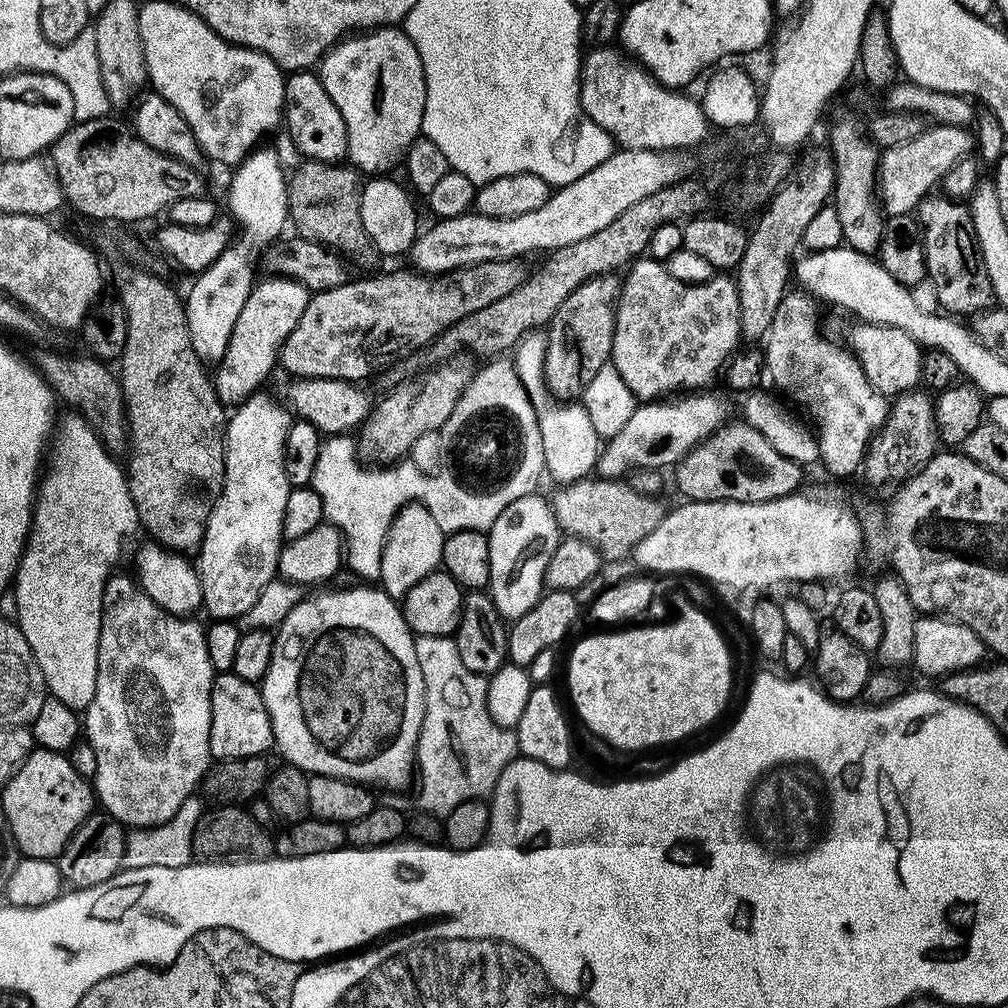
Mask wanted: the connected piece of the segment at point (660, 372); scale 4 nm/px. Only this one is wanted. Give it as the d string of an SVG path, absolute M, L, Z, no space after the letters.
M641 258L632 261L627 269L628 277L624 276L619 295L615 302L616 321L614 322L613 348L610 363L621 375L622 381L633 392L637 401L656 402L661 398L671 397L673 394L684 394L689 390L704 390L707 384L712 384L721 375L722 369L727 365L733 352L741 347L740 335L740 303L738 302L738 286L735 279L728 274L713 274L703 284L691 284L690 281L679 281L670 274L667 263L651 258Z

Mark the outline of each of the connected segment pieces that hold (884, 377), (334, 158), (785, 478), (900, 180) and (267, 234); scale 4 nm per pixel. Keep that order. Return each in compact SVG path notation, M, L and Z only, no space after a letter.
M856 322L853 325L848 332L847 347L862 366L870 384L882 395L895 398L904 392L913 391L921 383L924 352L920 343L914 338L910 338L910 334L906 334L906 330L863 322Z
M315 71L294 72L285 79L283 123L286 128L288 124L288 136L292 139L293 146L301 152L301 157L331 164L339 164L347 157L346 122L342 122L342 113L338 111L338 106L334 106L334 98L330 98L330 94L326 94L326 86L322 86L319 75Z
M747 422L725 423L712 436L680 459L675 465L676 488L688 502L698 500L733 500L743 504L761 504L793 495L805 469L790 458L778 454L754 426Z
M936 124L902 146L883 149L878 173L878 204L888 216L915 213L917 204L941 183L945 174L962 158L973 155L976 137L959 124Z
M257 147L244 159L243 164L233 171L236 173L233 174L232 185L228 188L228 208L232 211L230 216L238 225L239 231L240 228L244 231L244 237L241 240L239 238L233 239L223 254L206 271L199 273L193 279L196 281L193 282L192 289L189 290L188 296L186 294L186 299L183 301L194 351L198 358L208 366L219 364L230 346L230 334L234 334L234 322L238 322L238 314L242 314L242 306L246 306L246 298L250 298L254 281L257 279L257 269L254 265L257 263L260 253L268 245L275 244L281 239L282 233L280 231L283 230L284 224L286 228L289 223L286 172L284 176L283 170L280 169L279 154L264 147Z

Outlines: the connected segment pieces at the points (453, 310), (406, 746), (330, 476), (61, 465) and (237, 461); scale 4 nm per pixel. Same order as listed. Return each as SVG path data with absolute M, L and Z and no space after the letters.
M491 260L478 262L453 272L425 274L415 270L408 272L384 272L381 276L368 276L365 280L349 279L348 283L334 290L315 293L309 299L298 326L290 330L286 342L280 347L279 367L289 372L289 377L310 379L338 379L363 382L367 376L380 372L384 367L395 365L399 356L419 353L433 344L450 326L462 318L506 298L510 290L517 288L526 278L526 272L519 268L516 260Z
M362 586L366 588L332 588L327 590L316 590L313 596L305 595L300 603L294 606L294 610L290 610L290 614L286 614L286 618L275 629L274 635L274 658L270 658L270 670L266 670L266 678L259 685L260 692L264 695L266 702L266 710L270 714L270 722L272 723L272 738L275 747L280 747L279 755L283 757L289 764L293 764L295 768L301 768L304 772L315 774L318 776L337 776L338 778L346 778L347 780L357 780L359 784L367 784L369 786L377 786L381 784L384 788L400 788L408 780L408 775L413 775L414 765L416 762L416 747L418 746L418 734L422 730L422 718L424 717L424 679L422 678L422 666L418 666L418 654L416 653L416 641L413 633L409 631L406 618L401 612L401 605L395 599L392 599L376 586Z
M494 358L485 364L473 373L472 380L440 431L441 436L448 440L464 424L468 428L476 428L480 419L496 416L496 433L477 442L472 464L456 464L453 468L444 466L435 473L418 470L408 458L369 466L362 459L357 441L351 435L329 435L321 443L310 486L318 498L322 498L324 520L333 524L344 537L346 568L366 579L363 581L379 581L388 528L400 508L412 501L428 507L445 534L458 530L487 533L510 502L537 491L536 483L546 471L535 410L511 359Z
M70 414L59 421L54 428L54 443L47 449L46 463L42 468L42 475L36 489L36 503L32 506L32 528L28 531L28 540L24 544L24 552L20 555L20 564L16 567L14 591L18 598L18 614L15 623L20 625L22 634L42 670L42 678L49 693L54 698L66 702L66 706L77 710L87 710L94 698L94 690L98 686L98 642L102 630L102 618L104 617L104 591L108 585L108 577L117 571L116 563L120 560L120 551L124 548L124 540L128 540L137 531L141 531L142 525L138 516L138 510L134 506L134 498L130 498L128 489L128 477L113 453L106 450L104 441L101 440L88 421L79 414Z
M257 394L248 397L243 404L235 409L236 412L227 417L226 431L224 434L224 489L220 491L220 497L216 500L216 505L212 507L210 518L206 522L206 534L200 543L200 551L195 557L194 563L197 572L200 573L200 581L202 582L202 598L204 599L203 611L209 612L212 620L235 620L239 621L242 614L246 614L246 610L250 610L250 606L254 606L254 602L258 602L258 598L262 598L262 590L266 590L266 586L272 580L277 579L277 568L279 566L279 554L284 540L284 531L282 530L282 514L286 510L286 498L290 491L290 485L286 478L286 470L284 469L284 447L286 446L286 434L290 430L294 416L291 411L279 399L271 400L265 394Z

